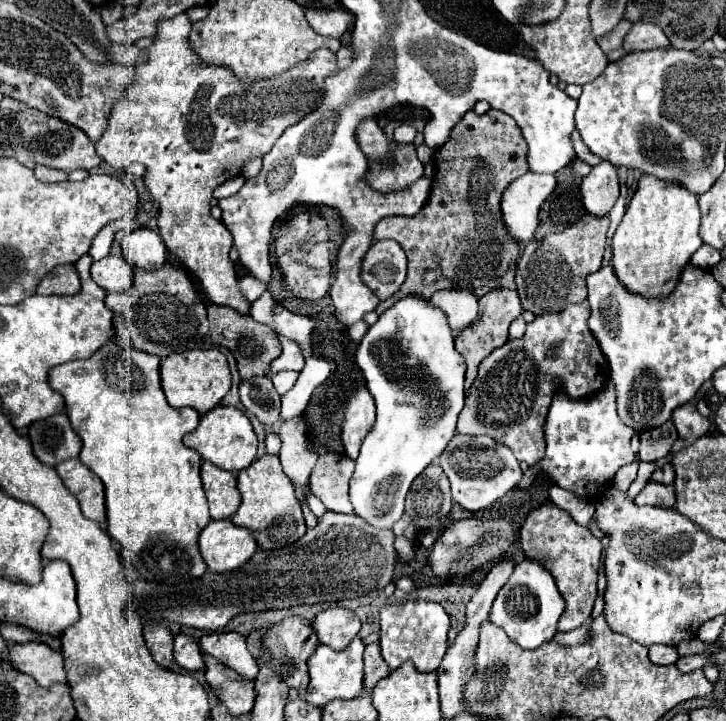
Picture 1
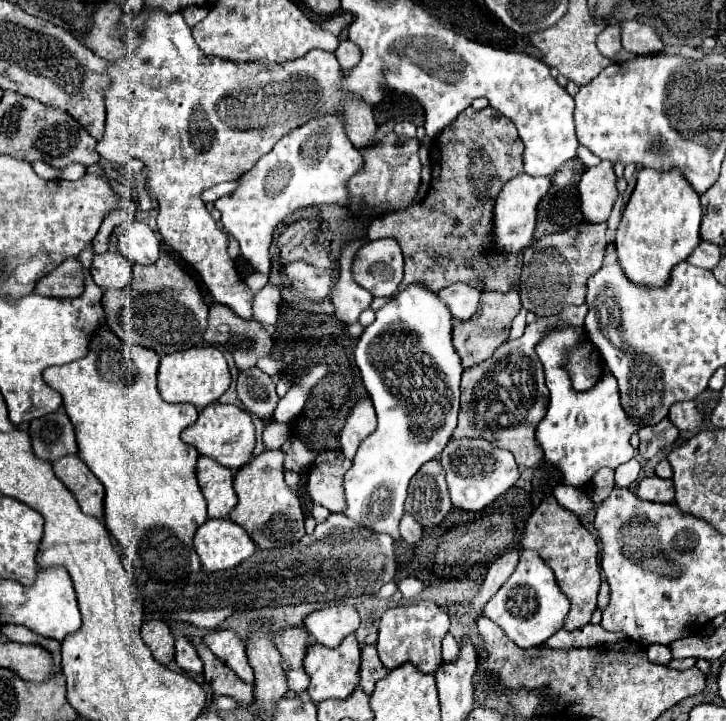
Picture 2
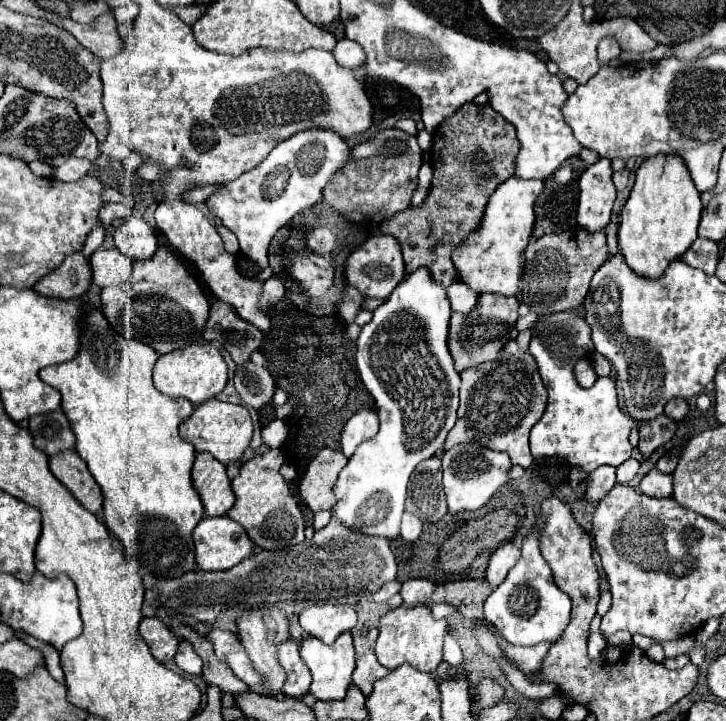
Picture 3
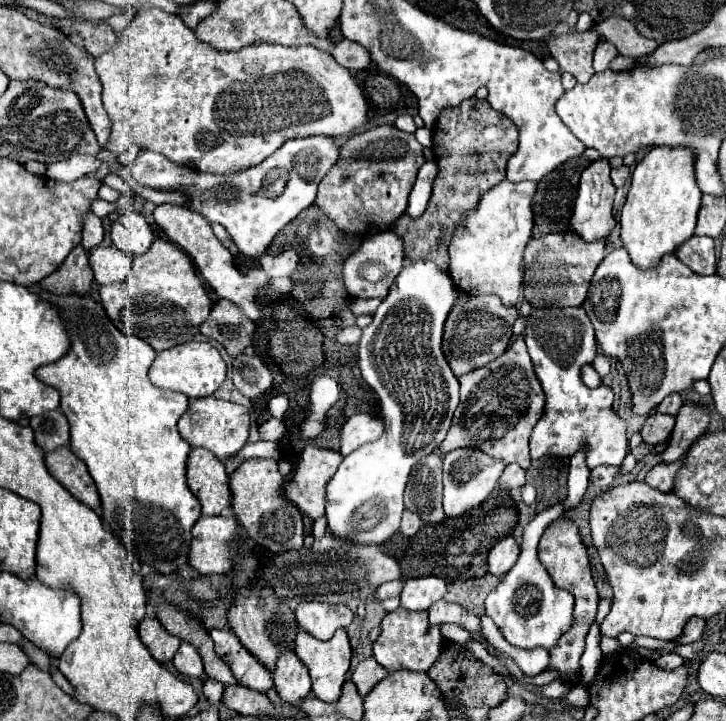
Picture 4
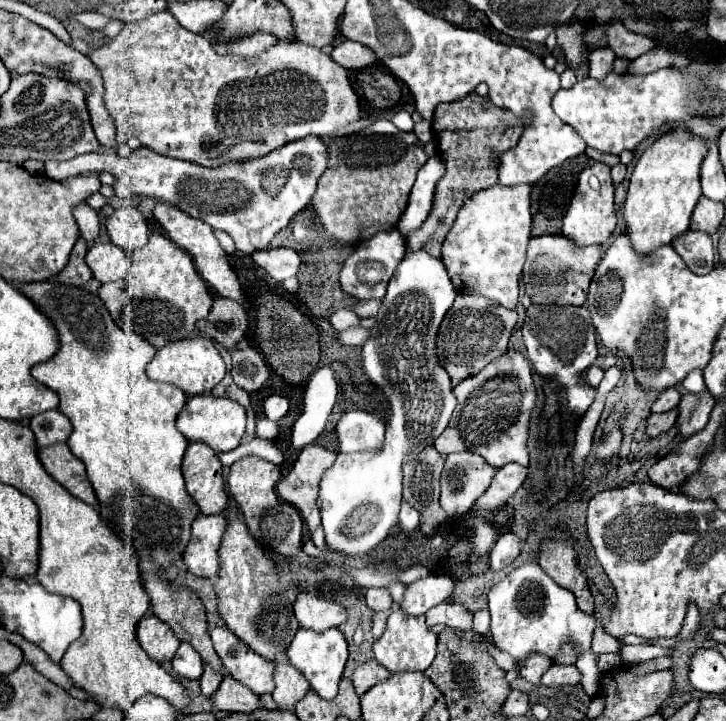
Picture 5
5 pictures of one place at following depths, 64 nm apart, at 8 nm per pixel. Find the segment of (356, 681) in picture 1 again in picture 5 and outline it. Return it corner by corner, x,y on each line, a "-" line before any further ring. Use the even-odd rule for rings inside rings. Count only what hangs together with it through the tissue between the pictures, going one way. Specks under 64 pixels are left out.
330,628
326,632
310,632
310,630
298,630
292,638
290,646
286,648
286,656
294,668
298,668
306,680
310,682
310,688
322,696
324,700
332,700
338,692
338,680
342,678
342,670
348,660
348,644
338,628

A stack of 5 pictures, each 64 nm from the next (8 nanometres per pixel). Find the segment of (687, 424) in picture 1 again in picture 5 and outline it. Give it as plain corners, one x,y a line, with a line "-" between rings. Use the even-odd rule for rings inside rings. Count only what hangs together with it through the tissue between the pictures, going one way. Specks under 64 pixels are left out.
668,388
666,392
662,392
662,394
654,400
654,404
652,404
650,410
652,410
652,412
668,412
668,410
676,408
678,402
680,402
678,390
676,390
676,388

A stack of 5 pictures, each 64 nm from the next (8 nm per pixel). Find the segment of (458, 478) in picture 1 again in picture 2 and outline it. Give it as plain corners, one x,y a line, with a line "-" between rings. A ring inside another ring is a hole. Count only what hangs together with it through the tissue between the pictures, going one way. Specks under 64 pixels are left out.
478,438
450,440
440,454
440,462
446,472
446,484
450,490
452,506
470,512
486,508
492,500
504,494
520,478
512,452
496,448
494,444

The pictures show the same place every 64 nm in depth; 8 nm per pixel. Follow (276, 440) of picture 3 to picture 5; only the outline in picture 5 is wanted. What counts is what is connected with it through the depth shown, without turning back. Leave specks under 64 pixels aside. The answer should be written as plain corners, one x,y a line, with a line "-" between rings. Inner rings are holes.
258,420
256,422
256,436
258,438
274,438
278,434
278,424
276,422
270,422
270,420

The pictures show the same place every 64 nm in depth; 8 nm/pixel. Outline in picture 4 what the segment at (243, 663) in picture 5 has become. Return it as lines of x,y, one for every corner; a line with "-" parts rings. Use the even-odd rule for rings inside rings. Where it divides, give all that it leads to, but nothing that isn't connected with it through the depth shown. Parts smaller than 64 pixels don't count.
210,630
210,636
214,640
216,654
230,666
234,672
234,678
252,690
268,692
272,684
272,674
246,652
246,648
240,644
240,640
234,636
232,630

